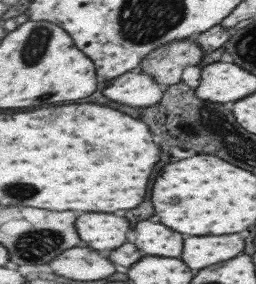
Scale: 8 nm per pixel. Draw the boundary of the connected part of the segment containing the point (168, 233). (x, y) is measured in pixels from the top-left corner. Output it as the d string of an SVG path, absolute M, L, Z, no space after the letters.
M143 220L137 224L137 246L151 256L181 258L185 236L167 228L165 224Z

